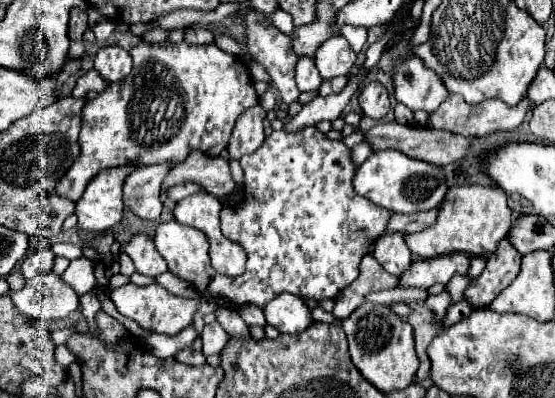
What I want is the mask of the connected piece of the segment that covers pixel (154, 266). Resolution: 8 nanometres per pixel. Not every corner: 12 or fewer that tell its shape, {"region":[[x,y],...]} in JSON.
{"region":[[134,235],[124,253],[136,271],[156,277],[168,271],[148,235]]}

